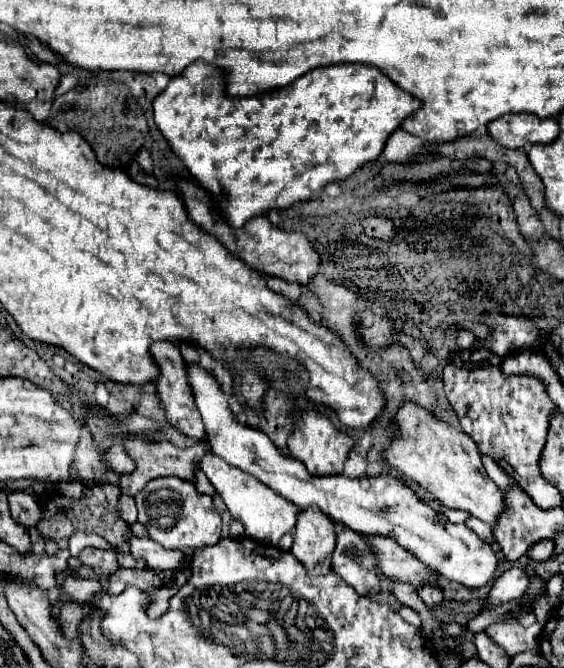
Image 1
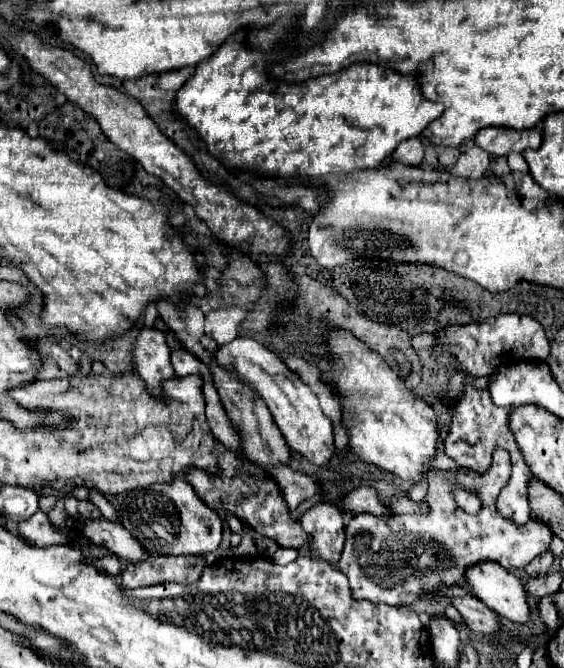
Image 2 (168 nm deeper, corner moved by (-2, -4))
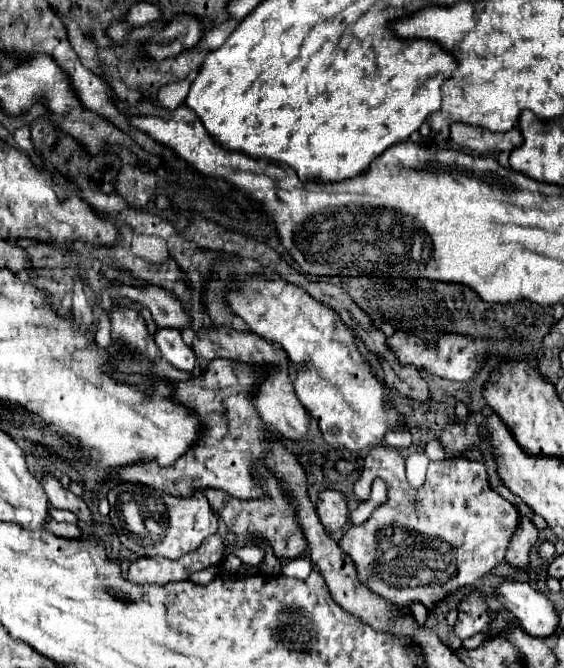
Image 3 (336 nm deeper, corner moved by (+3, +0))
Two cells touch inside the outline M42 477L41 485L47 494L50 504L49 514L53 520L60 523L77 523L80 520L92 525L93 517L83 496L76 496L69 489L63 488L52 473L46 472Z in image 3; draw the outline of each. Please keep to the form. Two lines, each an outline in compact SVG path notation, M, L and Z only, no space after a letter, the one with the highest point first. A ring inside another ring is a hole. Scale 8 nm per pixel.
M46 472L42 477L41 485L43 485L45 494L47 494L50 507L69 510L77 515L81 522L92 525L93 517L83 496L76 496L69 489L63 488L61 482L52 473Z
M50 507L49 510L50 517L56 522L60 523L77 523L78 518L73 512L69 510L57 509Z

